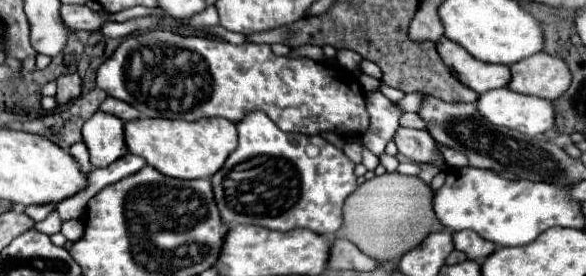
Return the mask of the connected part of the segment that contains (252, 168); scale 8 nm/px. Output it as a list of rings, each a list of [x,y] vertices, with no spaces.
[[[251,111],[237,123],[239,145],[223,163],[223,167],[211,177],[215,203],[221,221],[227,225],[245,223],[261,225],[273,231],[293,231],[309,229],[319,235],[333,235],[341,227],[341,207],[343,201],[357,189],[357,177],[353,173],[355,163],[347,159],[341,151],[335,155],[331,143],[319,135],[301,135],[281,131],[263,111]]]

